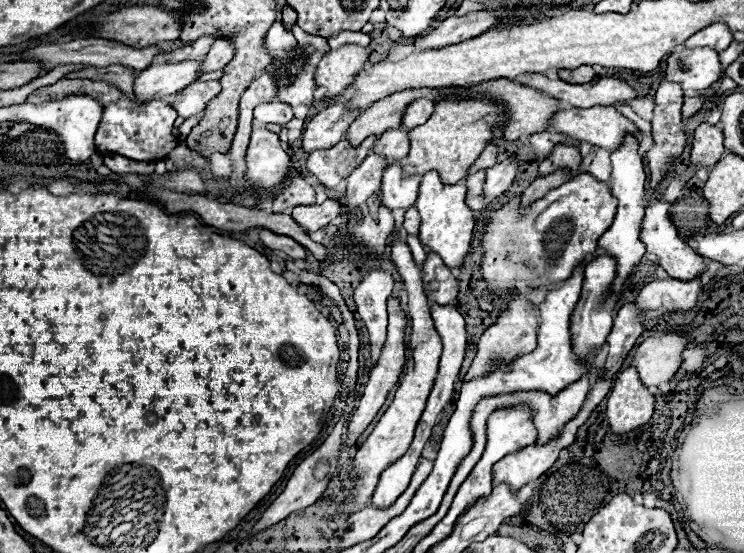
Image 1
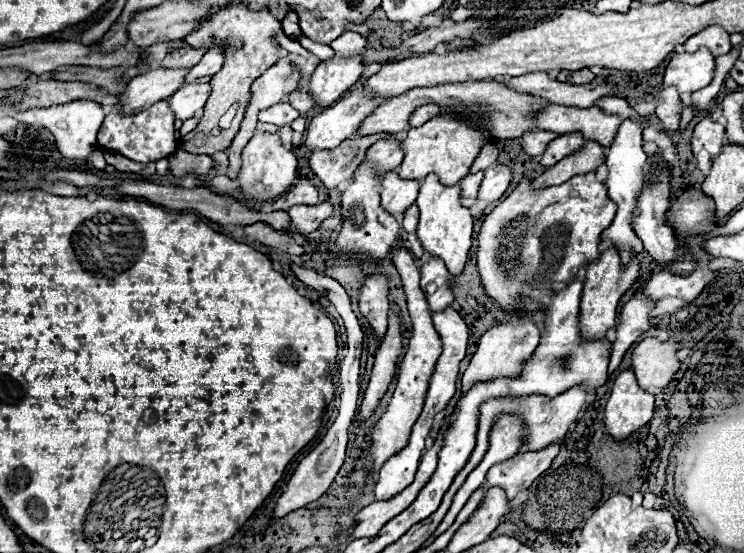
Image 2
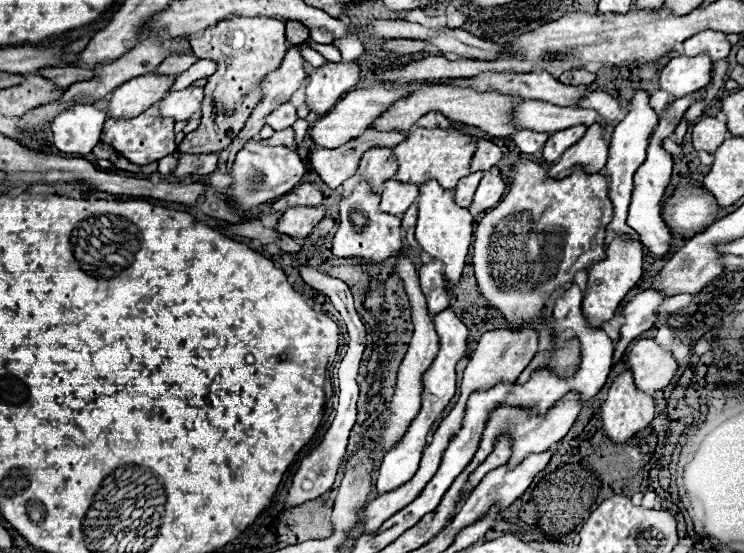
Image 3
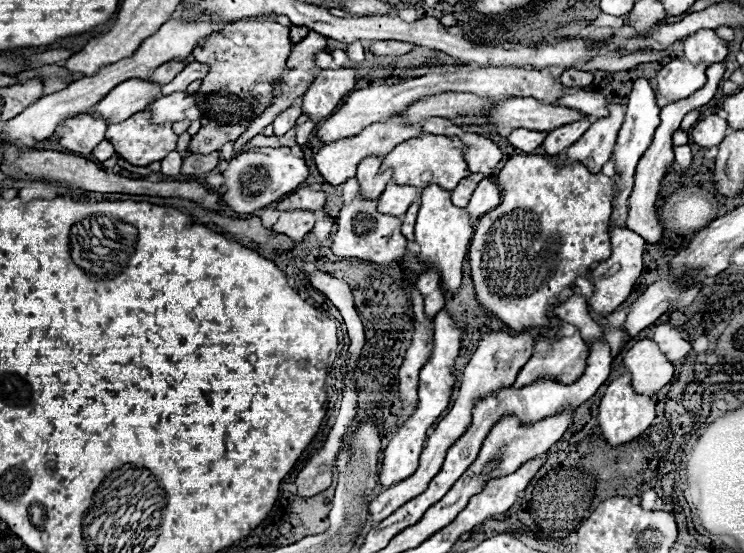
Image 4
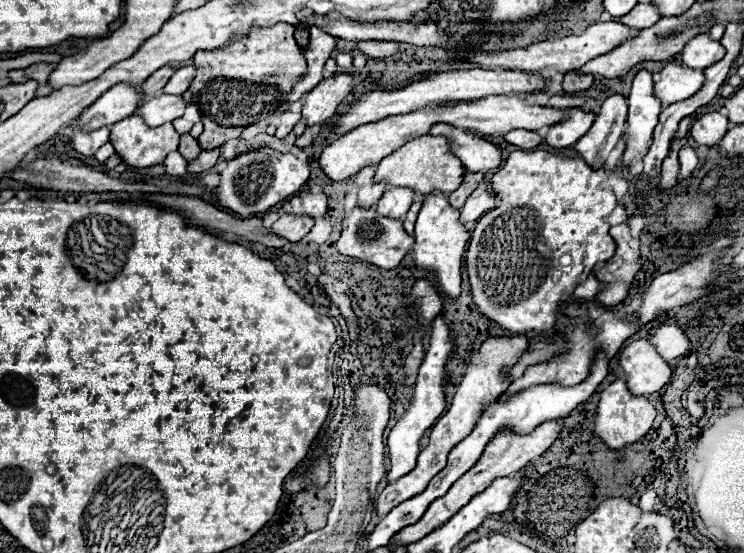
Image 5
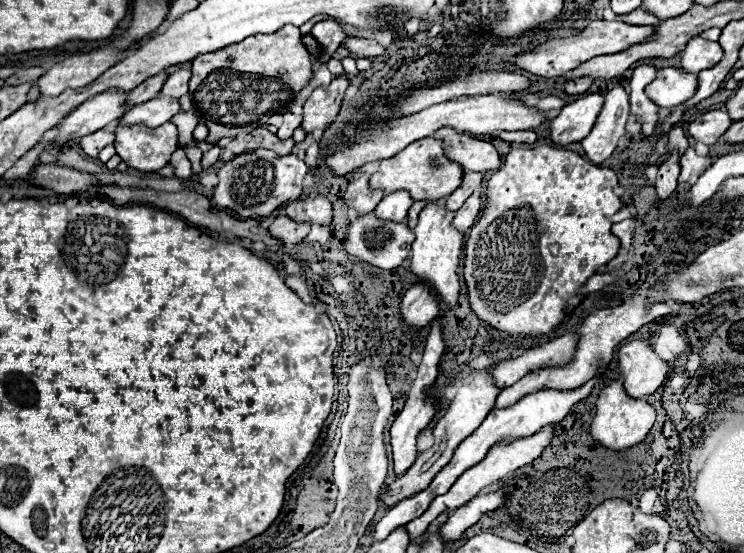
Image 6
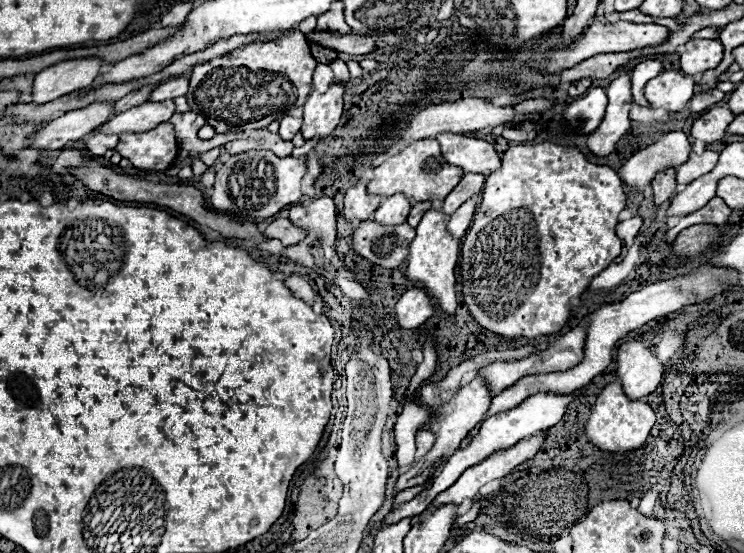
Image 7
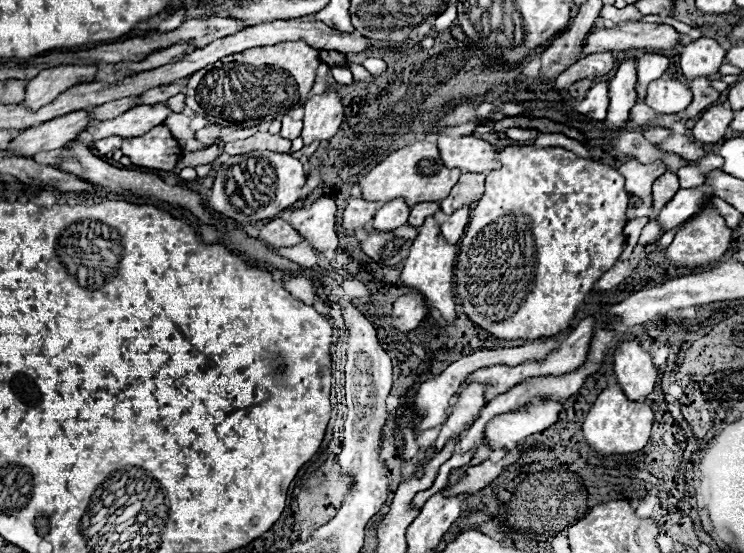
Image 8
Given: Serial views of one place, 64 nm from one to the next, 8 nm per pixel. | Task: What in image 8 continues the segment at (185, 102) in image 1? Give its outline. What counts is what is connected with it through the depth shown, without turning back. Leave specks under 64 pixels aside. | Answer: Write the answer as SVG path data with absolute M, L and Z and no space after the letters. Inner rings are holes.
M142 104L136 106L112 120L106 122L94 122L88 126L88 132L94 136L94 140L100 140L104 136L140 136L154 126L162 124L172 114L170 106L164 104Z

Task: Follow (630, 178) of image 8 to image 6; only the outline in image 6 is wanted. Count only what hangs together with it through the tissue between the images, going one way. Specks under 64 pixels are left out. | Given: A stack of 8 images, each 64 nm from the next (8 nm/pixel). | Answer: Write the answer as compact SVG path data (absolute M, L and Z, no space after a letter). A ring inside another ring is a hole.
M682 126L672 128L672 132L668 134L668 146L666 146L666 154L660 158L660 162L662 162L664 158L668 158L668 152L670 152L670 150L674 150L674 148L678 148L678 152L680 152L680 154L682 154L682 152L688 148L688 138L686 138L686 134L684 134L684 128L682 128Z

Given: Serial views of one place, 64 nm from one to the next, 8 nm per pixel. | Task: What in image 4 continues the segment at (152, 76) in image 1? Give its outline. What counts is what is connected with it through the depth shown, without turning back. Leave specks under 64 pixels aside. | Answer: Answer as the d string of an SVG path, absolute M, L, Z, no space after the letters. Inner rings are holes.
M126 80L118 84L108 96L104 96L94 112L104 116L108 124L128 120L132 114L146 110L158 96L160 96L160 84L154 84L150 80Z

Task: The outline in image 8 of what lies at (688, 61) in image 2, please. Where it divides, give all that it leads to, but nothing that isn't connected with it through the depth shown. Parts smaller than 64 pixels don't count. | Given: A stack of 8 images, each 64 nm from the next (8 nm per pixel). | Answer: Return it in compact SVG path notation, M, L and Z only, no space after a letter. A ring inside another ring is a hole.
M674 78L652 80L646 92L646 104L662 114L684 112L690 102L692 102L690 84Z

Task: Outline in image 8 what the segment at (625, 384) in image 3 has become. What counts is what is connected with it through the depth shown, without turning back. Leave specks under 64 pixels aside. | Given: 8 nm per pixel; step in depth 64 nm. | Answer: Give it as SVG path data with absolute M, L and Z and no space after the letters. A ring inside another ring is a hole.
M614 384L602 390L602 394L596 398L582 424L582 432L586 436L586 442L598 454L630 454L642 450L648 444L652 422L654 422L654 414L650 406L644 402L628 400L620 390L620 386Z

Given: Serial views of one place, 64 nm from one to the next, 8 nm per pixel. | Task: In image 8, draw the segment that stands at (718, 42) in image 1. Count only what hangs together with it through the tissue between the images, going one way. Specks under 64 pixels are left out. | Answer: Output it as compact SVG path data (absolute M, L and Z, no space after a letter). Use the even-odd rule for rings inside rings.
M698 38L684 44L680 52L680 68L688 80L698 76L714 76L720 70L724 56L726 50L716 40Z

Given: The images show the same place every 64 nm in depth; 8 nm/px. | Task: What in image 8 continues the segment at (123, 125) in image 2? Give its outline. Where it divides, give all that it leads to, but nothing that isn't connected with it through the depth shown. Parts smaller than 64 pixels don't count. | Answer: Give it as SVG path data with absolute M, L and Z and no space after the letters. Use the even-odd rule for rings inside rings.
M164 124L152 128L142 136L124 138L120 150L124 156L132 160L134 166L166 170L166 172L174 170L182 152L172 132Z

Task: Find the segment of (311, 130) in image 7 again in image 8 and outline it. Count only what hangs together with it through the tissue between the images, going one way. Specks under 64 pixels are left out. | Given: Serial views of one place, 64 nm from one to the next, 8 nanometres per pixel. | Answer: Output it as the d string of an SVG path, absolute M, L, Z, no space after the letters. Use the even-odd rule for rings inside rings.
M324 92L308 98L304 110L304 144L310 144L312 140L330 140L338 132L344 118L344 108L338 92Z

